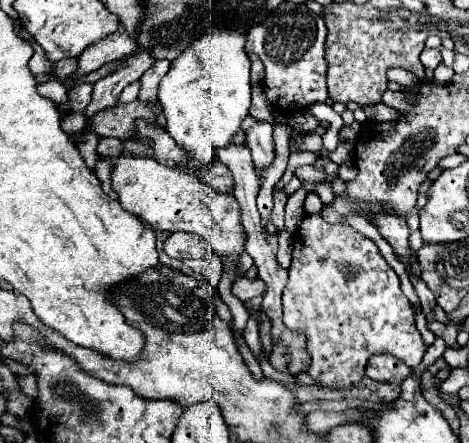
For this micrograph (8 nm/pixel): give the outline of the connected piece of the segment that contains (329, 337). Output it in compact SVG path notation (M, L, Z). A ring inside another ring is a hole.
M313 214L313 216L305 216L299 230L295 232L293 237L293 250L291 268L289 268L289 282L283 290L283 322L289 330L297 332L297 334L303 334L305 336L305 342L307 342L307 354L309 354L309 368L305 370L313 380L315 380L315 386L321 386L321 388L335 388L335 390L345 390L345 388L353 388L361 382L363 374L365 374L365 364L367 360L373 356L373 354L381 354L381 352L387 352L387 354L393 354L397 356L399 360L403 360L407 366L415 368L423 354L425 354L425 342L415 326L415 312L409 304L409 300L405 298L405 294L401 292L399 288L399 278L395 274L395 270L385 262L385 258L381 256L379 248L375 246L373 240L369 240L367 236L363 236L361 232L357 232L355 228L351 228L349 224L327 224L319 214Z

